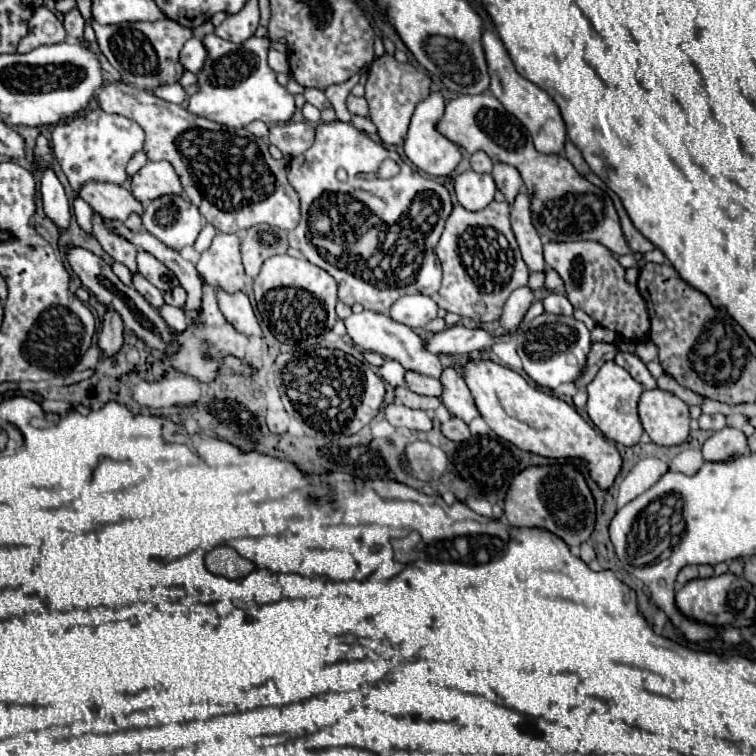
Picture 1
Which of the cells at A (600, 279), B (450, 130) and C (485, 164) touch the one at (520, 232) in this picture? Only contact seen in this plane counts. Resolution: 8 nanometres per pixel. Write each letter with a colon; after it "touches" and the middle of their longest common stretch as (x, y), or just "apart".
A: touches (543, 256)
B: touches (532, 219)
C: apart

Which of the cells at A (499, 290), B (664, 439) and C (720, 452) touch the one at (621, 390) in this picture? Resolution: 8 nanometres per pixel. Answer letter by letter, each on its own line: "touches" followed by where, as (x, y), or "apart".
A: apart
B: touches (638, 413)
C: apart

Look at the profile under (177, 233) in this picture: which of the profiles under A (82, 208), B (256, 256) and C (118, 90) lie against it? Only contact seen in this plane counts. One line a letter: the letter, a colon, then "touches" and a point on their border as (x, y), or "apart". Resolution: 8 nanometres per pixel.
A: apart
B: apart
C: touches (195, 207)

